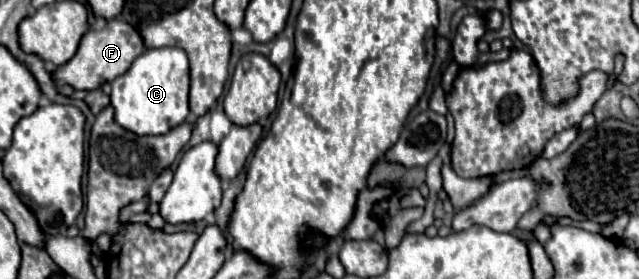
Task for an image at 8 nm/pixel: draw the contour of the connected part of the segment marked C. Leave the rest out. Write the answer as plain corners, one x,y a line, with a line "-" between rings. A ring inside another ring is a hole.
160,47
146,49
124,75
112,81
110,99
118,125
138,135
162,135
180,125
190,115
188,95
190,65
186,51
180,47

